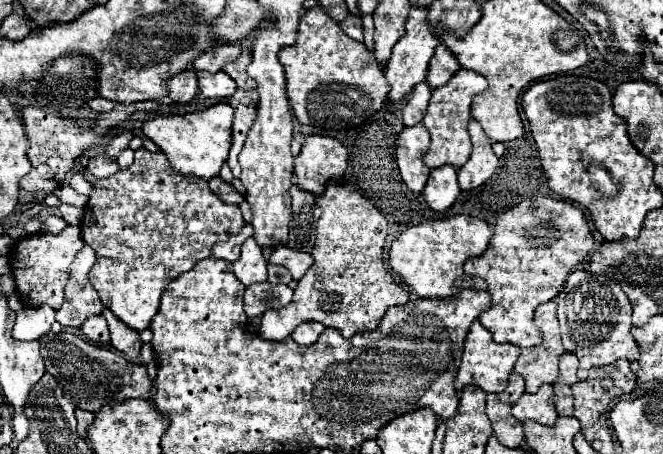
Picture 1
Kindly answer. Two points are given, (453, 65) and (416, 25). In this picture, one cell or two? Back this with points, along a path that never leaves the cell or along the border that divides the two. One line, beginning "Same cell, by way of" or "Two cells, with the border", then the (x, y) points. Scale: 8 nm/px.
Two cells, with the border (426, 81), (427, 74), (429, 73), (429, 64), (431, 58), (433, 57), (435, 48), (441, 42)

